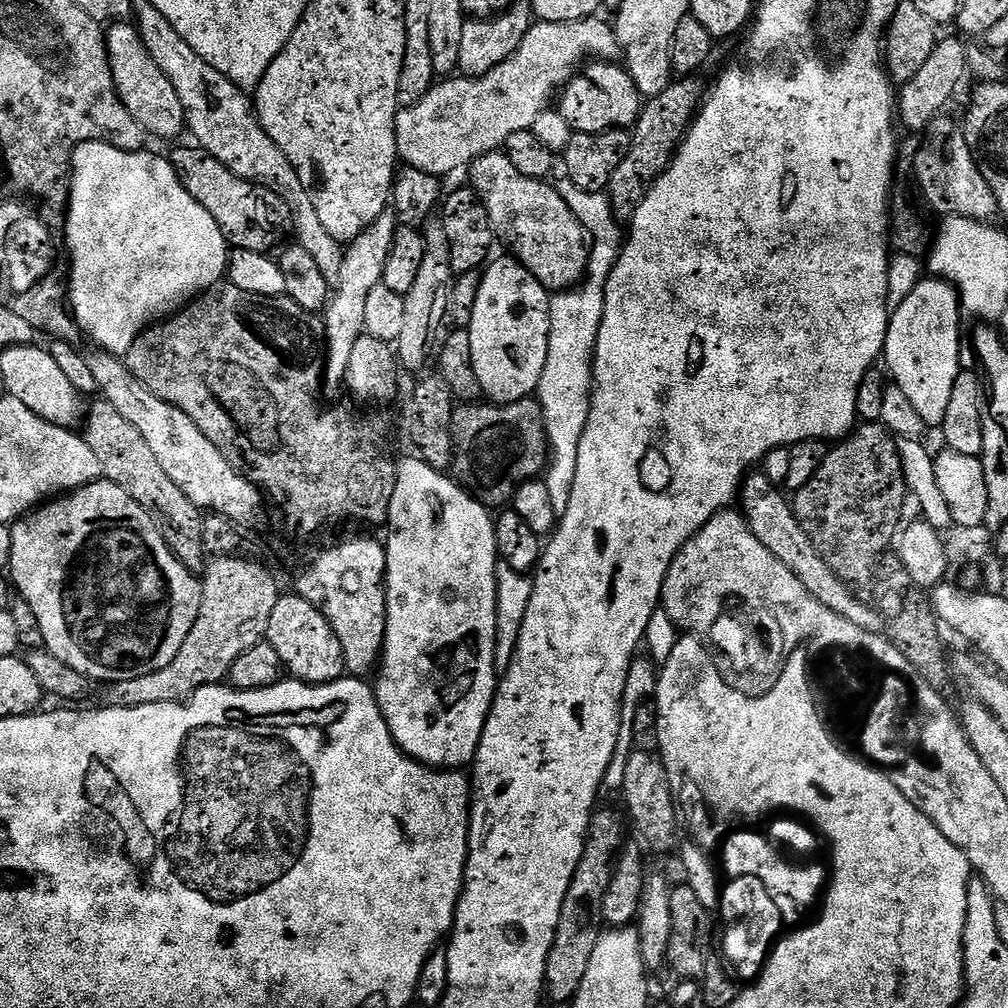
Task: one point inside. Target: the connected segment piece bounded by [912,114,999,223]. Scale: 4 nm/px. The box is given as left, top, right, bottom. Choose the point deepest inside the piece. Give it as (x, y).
(950, 180)

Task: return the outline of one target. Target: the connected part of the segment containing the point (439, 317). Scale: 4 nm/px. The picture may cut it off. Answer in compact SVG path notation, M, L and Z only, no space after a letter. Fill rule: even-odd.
M429 222L423 225L424 245L426 254L422 254L422 270L418 270L418 279L414 286L405 294L404 305L406 306L402 334L394 341L398 360L412 372L423 373L428 364L428 351L432 348L432 335L450 312L452 303L452 285L454 273L450 262L450 240L446 238L446 230L443 223Z

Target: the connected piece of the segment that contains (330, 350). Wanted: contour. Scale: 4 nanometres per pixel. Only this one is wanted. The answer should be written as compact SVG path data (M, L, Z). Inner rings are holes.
M386 210L356 240L347 245L342 274L335 289L334 298L329 299L327 308L322 313L324 336L326 337L326 359L324 361L323 387L336 392L345 387L350 366L350 353L354 342L365 335L364 319L366 318L366 294L374 290L384 278L386 258L390 258L390 246L394 246L394 234L398 227L395 211Z

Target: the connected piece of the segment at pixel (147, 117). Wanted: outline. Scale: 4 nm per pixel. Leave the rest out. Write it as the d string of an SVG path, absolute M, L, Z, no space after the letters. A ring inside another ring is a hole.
M113 23L107 29L104 44L108 48L108 61L118 98L143 126L145 133L160 140L176 140L185 135L184 111L178 93L174 91L174 86L170 86L170 78L162 74L158 62L150 58L150 50L146 50L135 23Z

